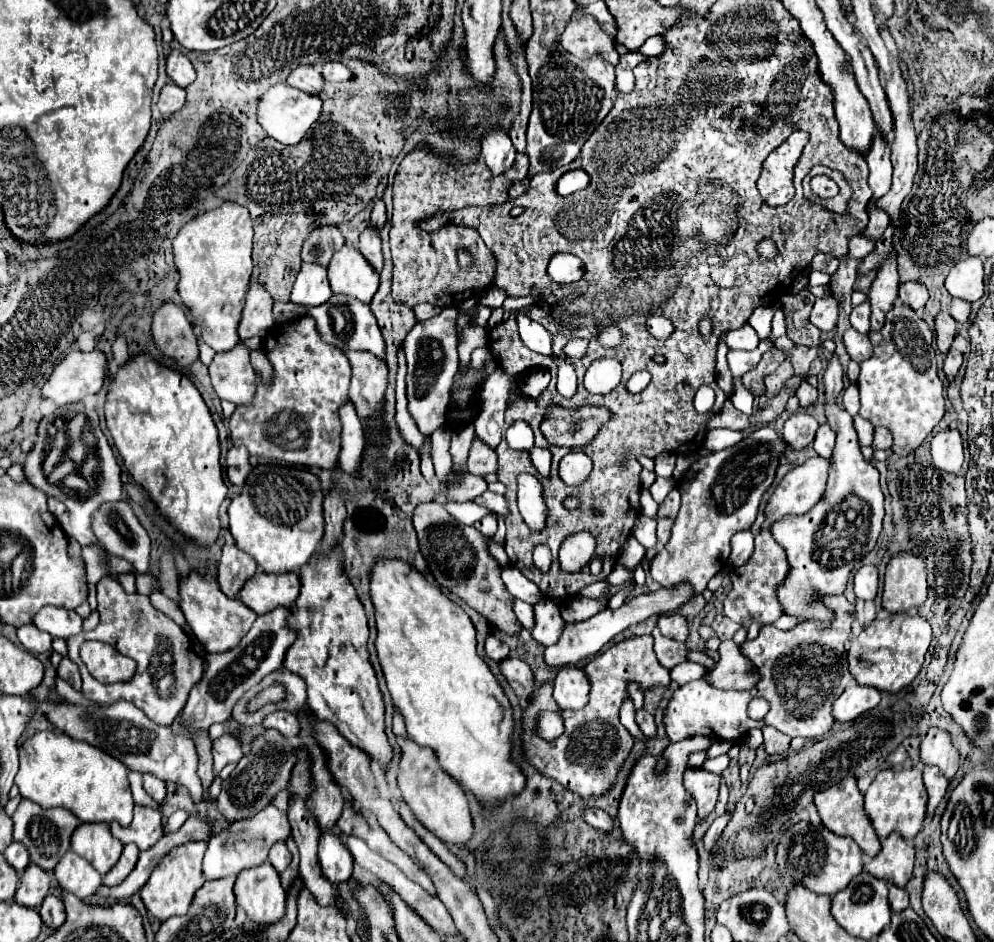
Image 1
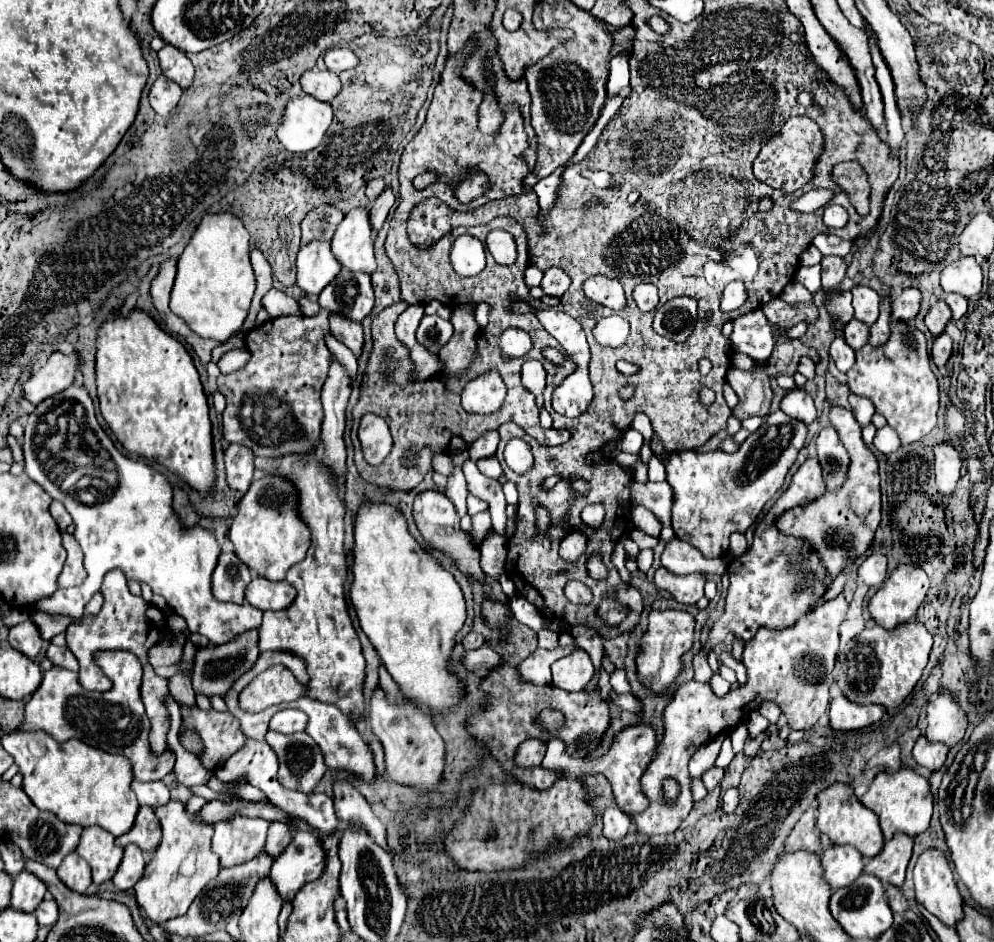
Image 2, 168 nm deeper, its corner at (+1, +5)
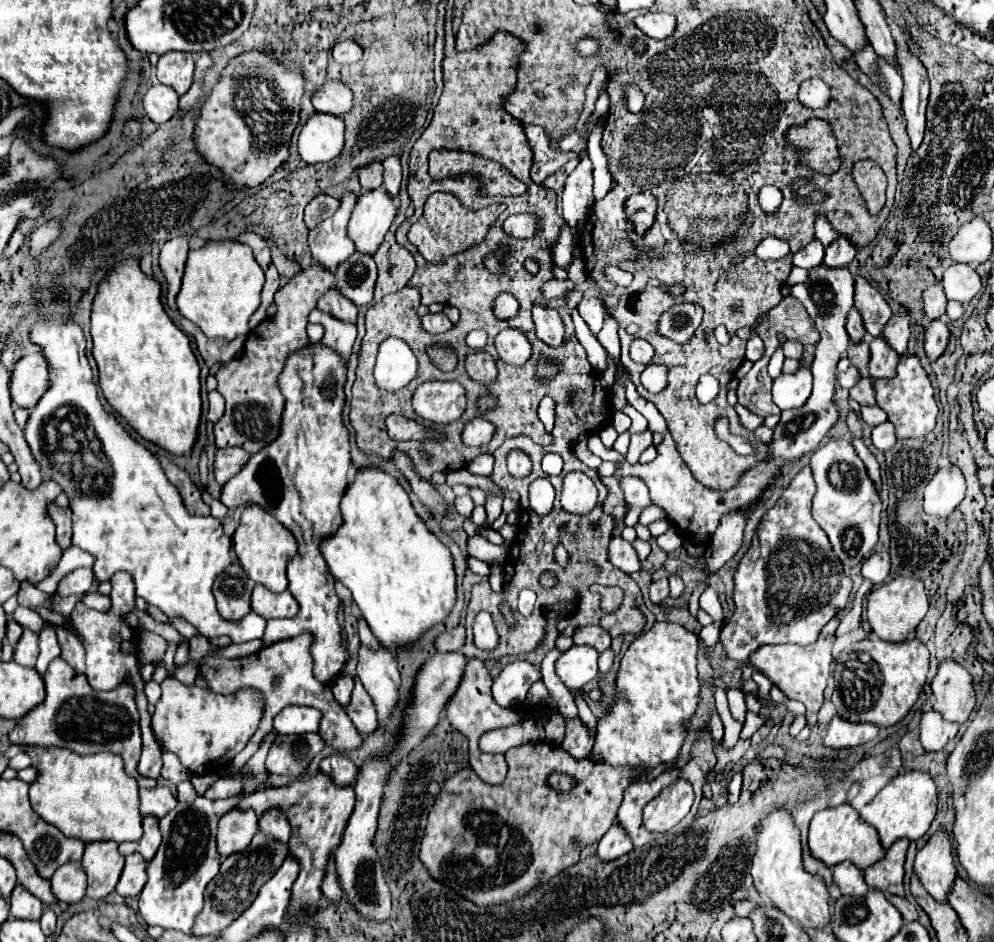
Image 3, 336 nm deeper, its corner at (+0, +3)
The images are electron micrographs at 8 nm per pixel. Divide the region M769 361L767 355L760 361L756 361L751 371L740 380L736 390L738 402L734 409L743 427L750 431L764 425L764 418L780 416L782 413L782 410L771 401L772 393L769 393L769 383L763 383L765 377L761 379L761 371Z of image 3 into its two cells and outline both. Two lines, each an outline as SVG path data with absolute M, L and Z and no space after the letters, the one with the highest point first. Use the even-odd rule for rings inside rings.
M767 355L760 361L756 361L751 371L740 380L736 390L738 403L742 403L747 409L764 418L780 416L782 413L782 410L771 401L772 393L769 393L769 383L763 383L765 377L761 379L761 371L769 361Z
M737 402L734 409L743 427L750 429L750 431L754 431L757 427L764 425L764 417L759 417L759 415L747 409L742 403Z

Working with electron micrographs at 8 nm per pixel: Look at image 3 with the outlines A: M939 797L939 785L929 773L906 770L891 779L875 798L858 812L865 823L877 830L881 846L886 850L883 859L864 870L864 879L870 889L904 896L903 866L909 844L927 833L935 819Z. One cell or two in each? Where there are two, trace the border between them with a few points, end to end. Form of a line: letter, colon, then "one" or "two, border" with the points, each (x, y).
A: two, border (909, 842), (904, 837), (899, 838), (885, 849)

